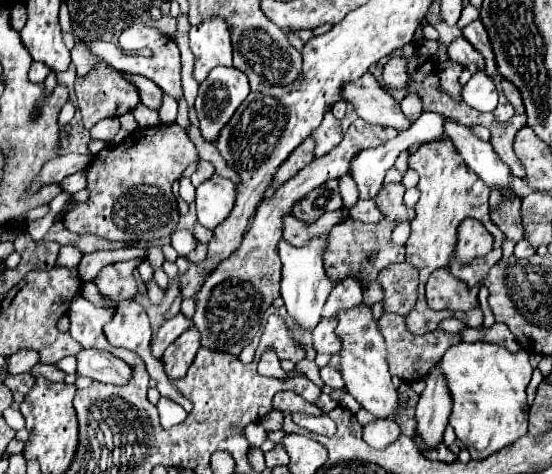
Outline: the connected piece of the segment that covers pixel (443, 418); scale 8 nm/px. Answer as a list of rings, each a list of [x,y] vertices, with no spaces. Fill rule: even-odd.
[[[435,365],[429,371],[429,377],[425,379],[425,383],[427,387],[417,401],[415,433],[419,435],[421,443],[427,449],[435,449],[443,441],[443,431],[449,423],[451,395],[447,389],[447,381],[439,371],[439,365]]]

